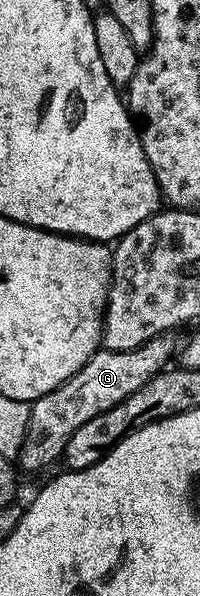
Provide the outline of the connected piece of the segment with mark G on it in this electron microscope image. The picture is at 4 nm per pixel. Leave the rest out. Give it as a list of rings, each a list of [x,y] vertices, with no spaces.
[[[172,334],[155,336],[134,350],[95,352],[78,374],[62,382],[62,386],[50,390],[50,394],[31,401],[30,426],[18,457],[19,467],[28,472],[40,472],[55,460],[57,463],[63,457],[66,442],[70,442],[70,434],[74,434],[78,426],[90,422],[90,418],[98,418],[98,414],[106,414],[110,406],[118,406],[118,402],[130,398],[134,390],[142,390],[150,378],[173,363],[178,352],[174,337]]]

